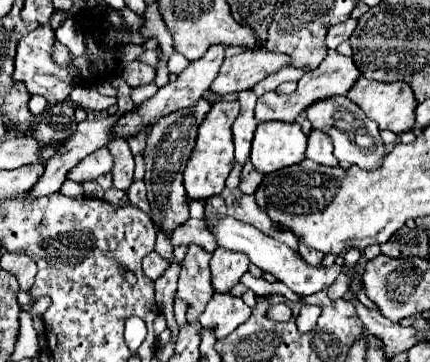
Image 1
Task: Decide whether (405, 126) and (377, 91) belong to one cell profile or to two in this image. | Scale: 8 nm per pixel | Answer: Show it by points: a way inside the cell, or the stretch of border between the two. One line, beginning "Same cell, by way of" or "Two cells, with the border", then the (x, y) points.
Same cell, by way of (399, 111), (382, 98)

